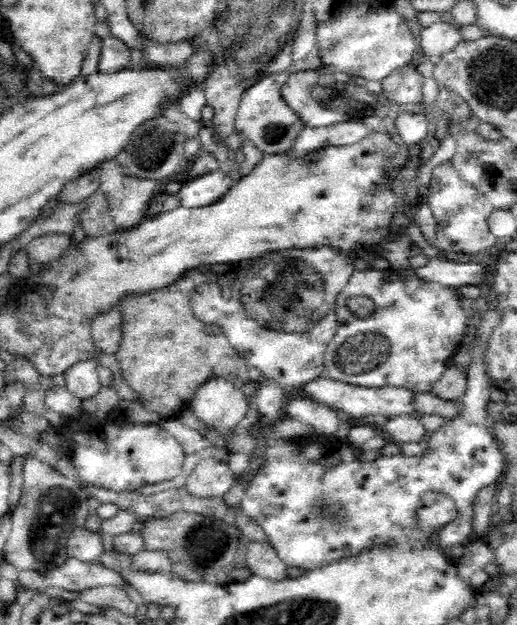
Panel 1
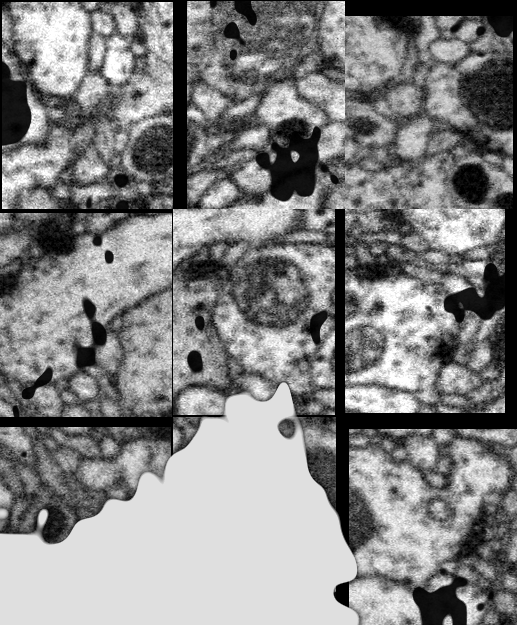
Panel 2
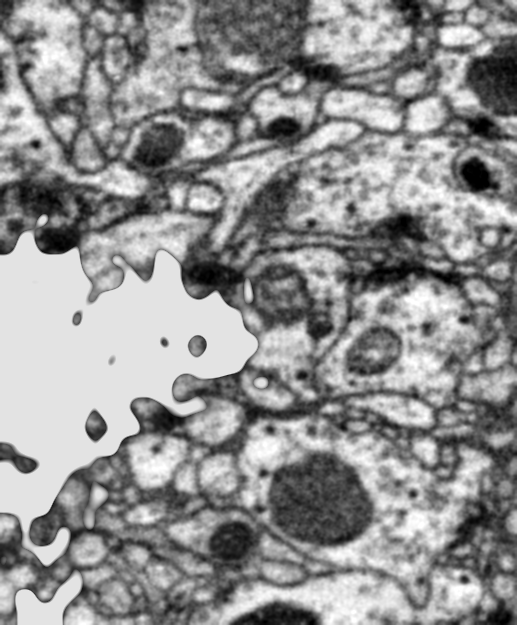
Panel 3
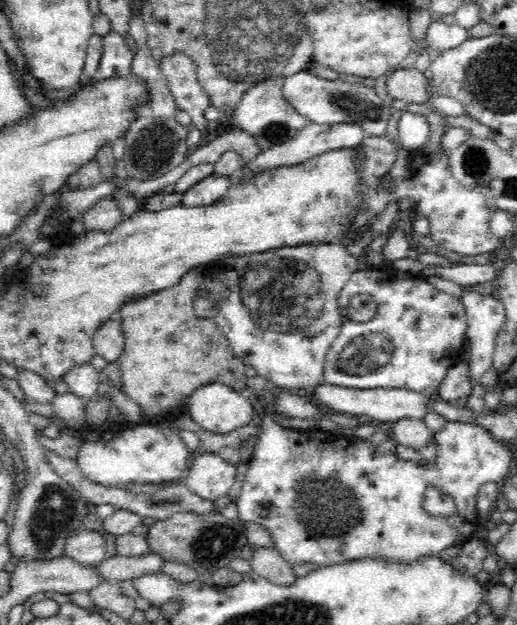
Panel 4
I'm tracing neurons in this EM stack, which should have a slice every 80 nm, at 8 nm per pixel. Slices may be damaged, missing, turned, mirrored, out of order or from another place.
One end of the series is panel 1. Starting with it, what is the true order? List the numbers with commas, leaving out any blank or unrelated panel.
1, 4, 2, 3

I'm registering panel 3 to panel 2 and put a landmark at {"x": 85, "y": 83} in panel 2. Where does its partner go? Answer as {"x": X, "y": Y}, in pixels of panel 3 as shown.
{"x": 83, "y": 82}

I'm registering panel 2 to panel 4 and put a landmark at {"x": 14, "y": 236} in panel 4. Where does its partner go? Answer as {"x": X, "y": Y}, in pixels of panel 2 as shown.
{"x": 13, "y": 240}

